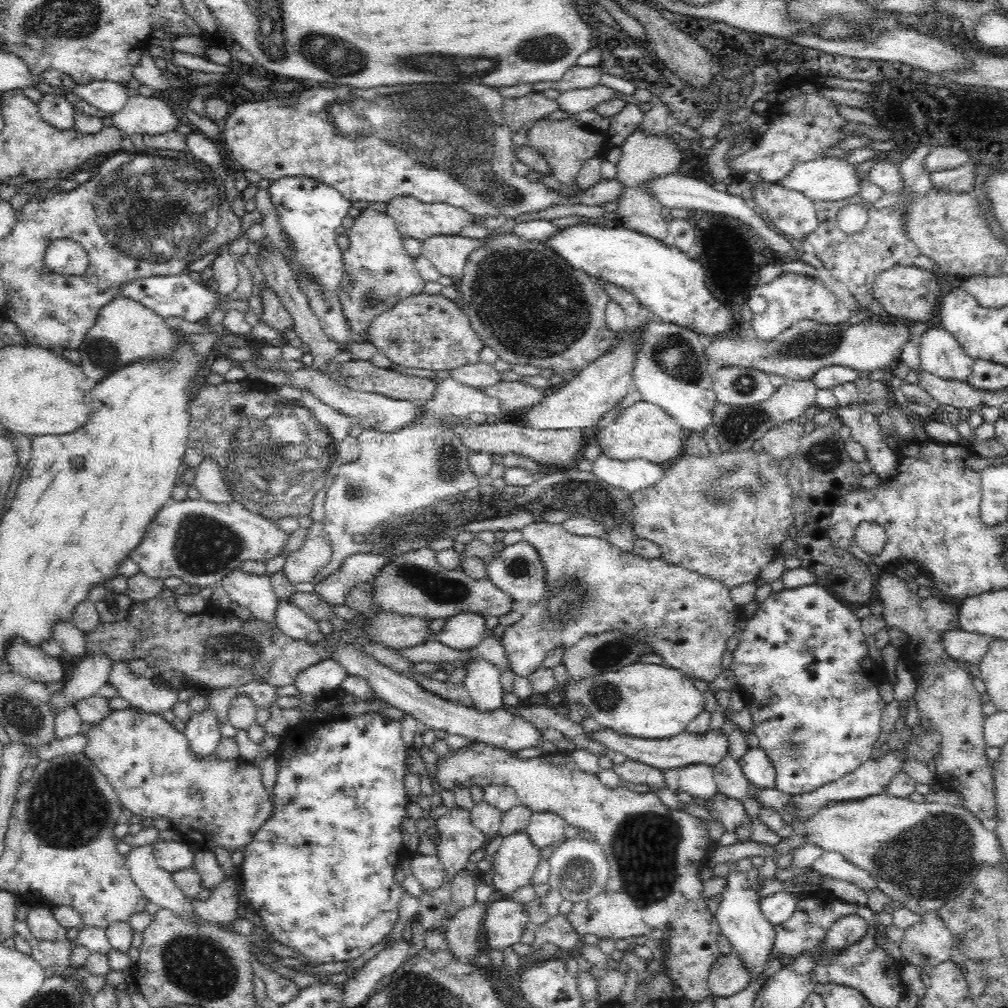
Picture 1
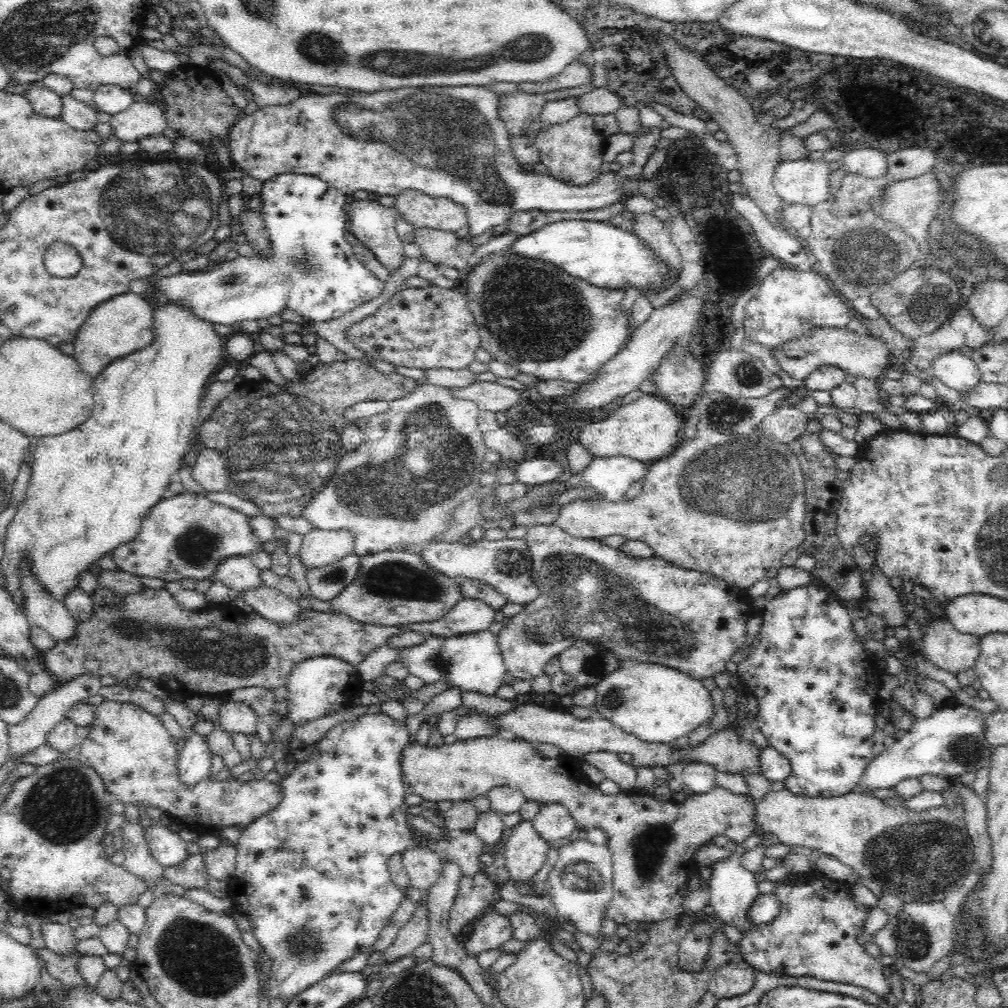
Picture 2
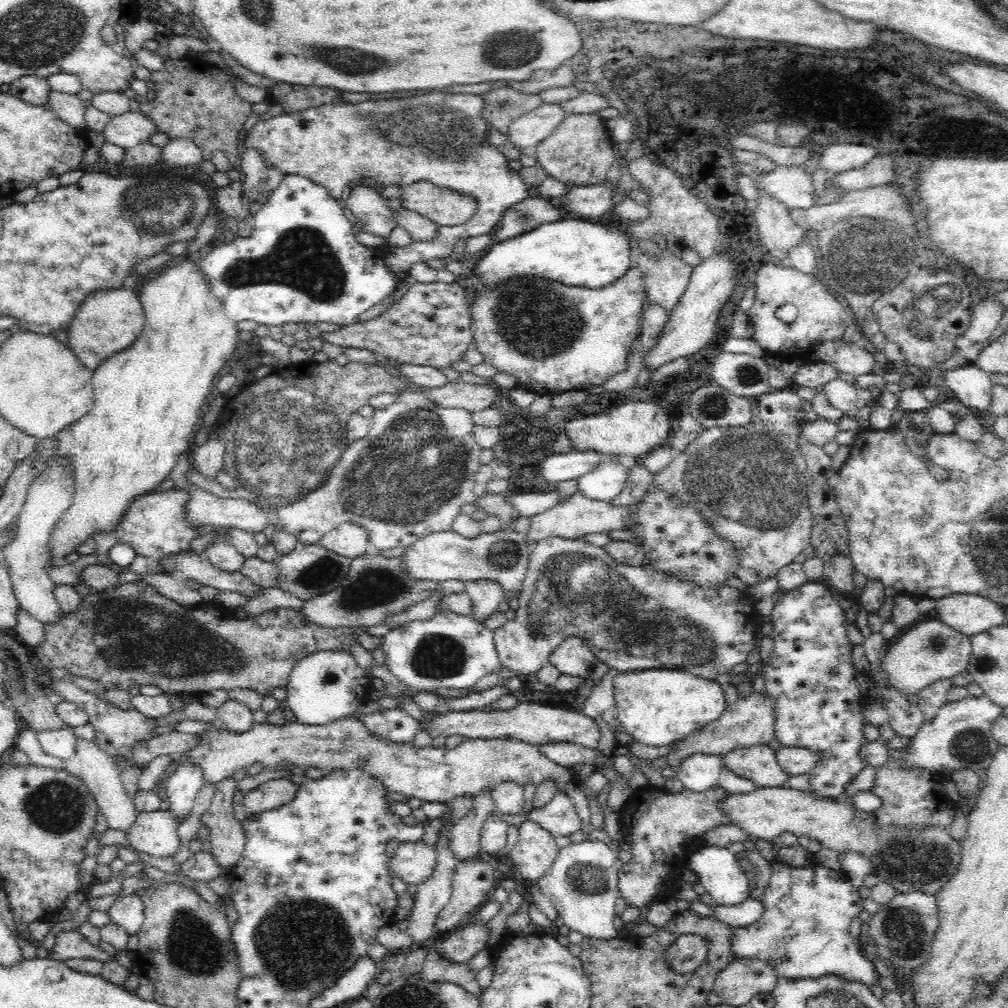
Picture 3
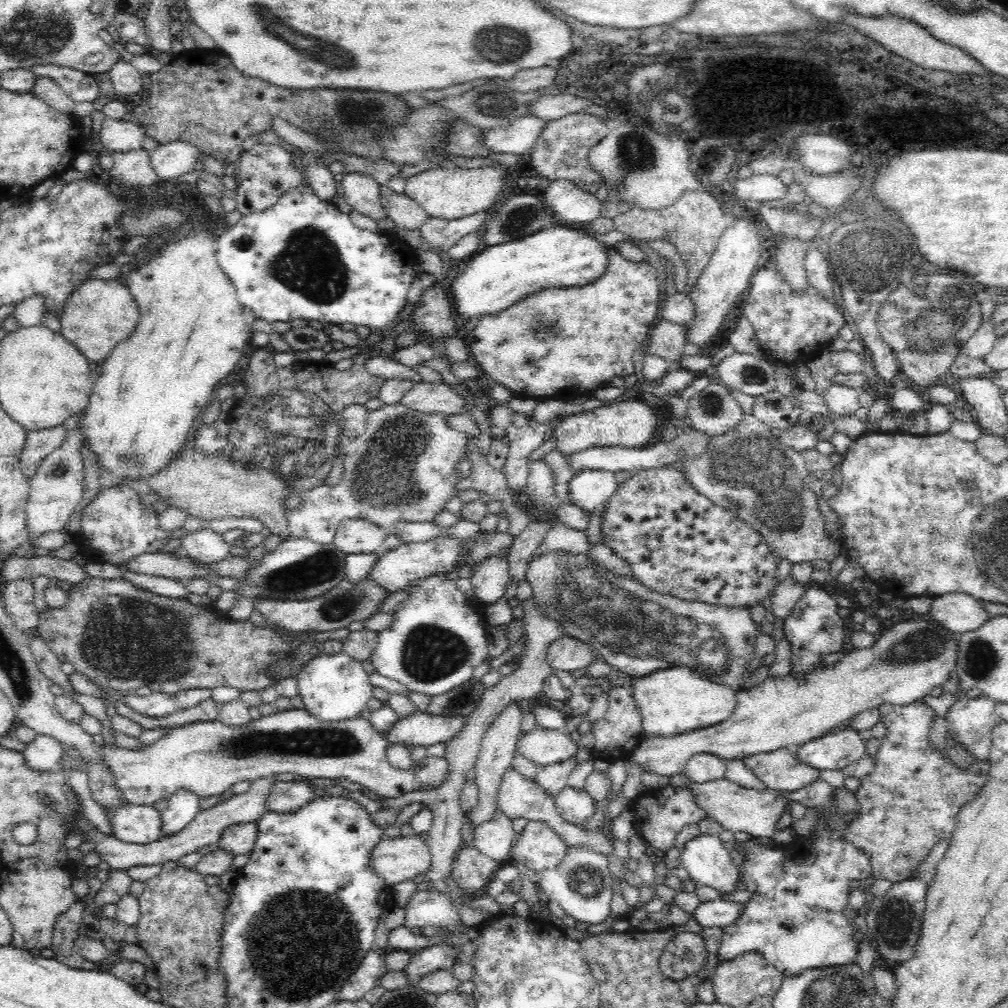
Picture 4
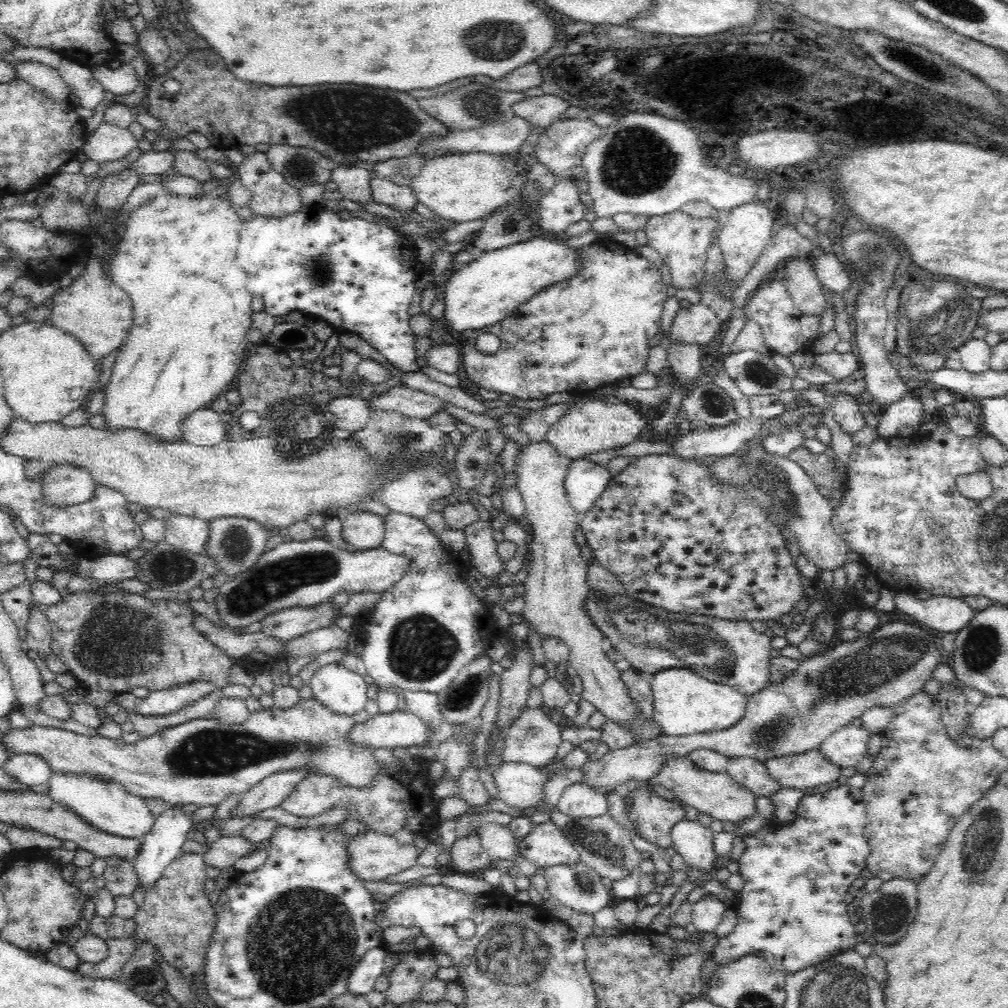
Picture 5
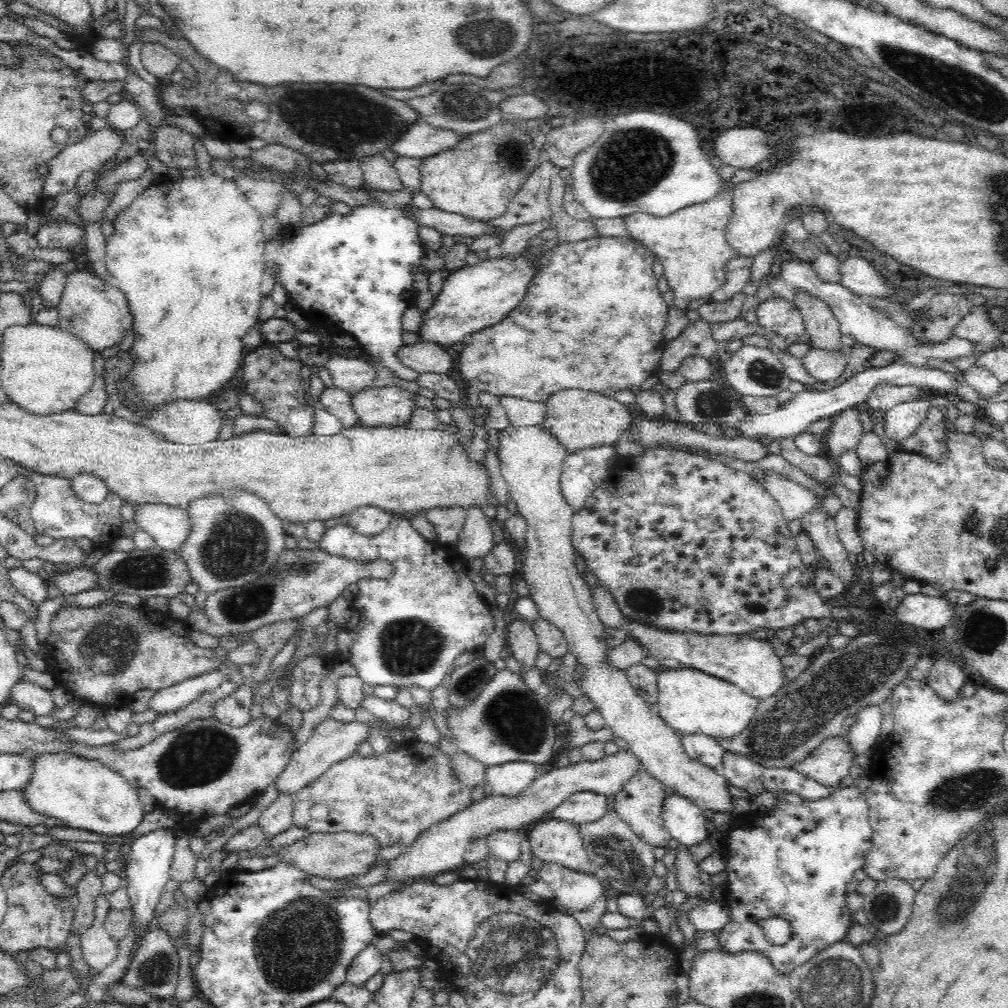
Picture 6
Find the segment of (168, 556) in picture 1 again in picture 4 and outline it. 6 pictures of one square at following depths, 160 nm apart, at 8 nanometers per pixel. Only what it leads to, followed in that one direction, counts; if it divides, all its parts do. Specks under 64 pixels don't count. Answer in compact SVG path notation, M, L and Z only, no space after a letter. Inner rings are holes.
M123 482L115 486L100 488L95 498L81 510L80 536L92 546L100 546L100 554L104 562L124 564L132 556L156 553L164 546L168 533L158 527L156 514L140 505L140 495Z

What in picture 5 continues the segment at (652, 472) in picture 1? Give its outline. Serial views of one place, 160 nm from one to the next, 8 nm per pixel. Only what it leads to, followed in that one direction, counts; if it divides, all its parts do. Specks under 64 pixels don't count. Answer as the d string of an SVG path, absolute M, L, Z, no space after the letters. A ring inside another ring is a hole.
M584 457L572 459L564 478L566 496L572 508L580 514L588 512L610 478L605 465Z

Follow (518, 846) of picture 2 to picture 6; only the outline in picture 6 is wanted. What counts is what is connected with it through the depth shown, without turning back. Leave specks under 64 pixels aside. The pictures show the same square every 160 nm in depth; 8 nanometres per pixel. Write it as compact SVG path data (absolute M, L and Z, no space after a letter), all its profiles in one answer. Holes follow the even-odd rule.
M546 818L532 828L528 838L531 844L531 852L538 856L540 860L543 860L544 863L552 862L570 868L575 872L594 875L594 865L584 848L579 825L564 820Z

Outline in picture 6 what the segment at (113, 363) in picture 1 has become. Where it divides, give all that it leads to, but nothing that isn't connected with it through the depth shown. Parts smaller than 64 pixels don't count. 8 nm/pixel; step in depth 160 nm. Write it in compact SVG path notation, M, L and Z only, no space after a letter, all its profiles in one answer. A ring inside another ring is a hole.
M75 271L66 276L65 289L56 307L58 326L83 340L93 351L100 352L122 342L133 326L125 294L118 286L113 287L88 271Z

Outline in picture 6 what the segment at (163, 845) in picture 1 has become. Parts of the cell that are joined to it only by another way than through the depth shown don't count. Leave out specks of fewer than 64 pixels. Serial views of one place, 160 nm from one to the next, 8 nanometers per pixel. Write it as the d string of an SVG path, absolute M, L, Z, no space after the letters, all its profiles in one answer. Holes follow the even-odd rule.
M44 752L32 757L31 761L32 776L20 791L32 811L62 821L68 828L80 828L109 837L128 834L140 824L144 809L137 789L99 760L67 752Z

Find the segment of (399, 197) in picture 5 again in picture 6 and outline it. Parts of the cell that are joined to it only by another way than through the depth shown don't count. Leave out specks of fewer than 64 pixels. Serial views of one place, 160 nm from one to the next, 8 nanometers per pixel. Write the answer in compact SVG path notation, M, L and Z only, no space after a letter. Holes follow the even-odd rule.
M376 154L359 159L363 173L364 188L372 187L380 191L403 190L393 159L387 154Z

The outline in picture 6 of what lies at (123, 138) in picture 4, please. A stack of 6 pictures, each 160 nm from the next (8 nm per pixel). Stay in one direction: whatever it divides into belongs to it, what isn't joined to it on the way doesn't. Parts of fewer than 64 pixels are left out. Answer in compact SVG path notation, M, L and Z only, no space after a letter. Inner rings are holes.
M106 127L103 130L93 131L80 143L72 144L72 146L68 146L64 151L61 151L50 160L51 162L47 165L48 173L43 176L42 192L45 200L53 201L58 194L72 191L83 172L91 171L95 173L95 171L98 171L105 163L116 157L122 144L123 140L120 136Z

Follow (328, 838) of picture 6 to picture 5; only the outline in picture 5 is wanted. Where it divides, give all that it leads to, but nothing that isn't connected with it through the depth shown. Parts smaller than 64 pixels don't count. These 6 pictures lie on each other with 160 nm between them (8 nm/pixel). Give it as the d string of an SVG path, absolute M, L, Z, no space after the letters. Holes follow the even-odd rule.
M368 830L347 837L346 849L348 849L347 868L363 881L384 880L387 876L398 874L416 865L416 858L419 855L413 844L400 845L394 836L381 835Z

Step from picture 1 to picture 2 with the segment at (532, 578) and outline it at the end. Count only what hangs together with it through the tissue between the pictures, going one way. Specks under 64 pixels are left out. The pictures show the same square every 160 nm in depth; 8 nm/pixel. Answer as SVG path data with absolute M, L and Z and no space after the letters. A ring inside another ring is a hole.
M483 536L468 544L444 539L430 540L423 544L419 555L428 567L452 579L463 576L465 579L478 579L492 586L508 599L508 603L526 605L539 596L538 588L535 588L530 577L531 554L524 538L506 537L501 540L489 540Z

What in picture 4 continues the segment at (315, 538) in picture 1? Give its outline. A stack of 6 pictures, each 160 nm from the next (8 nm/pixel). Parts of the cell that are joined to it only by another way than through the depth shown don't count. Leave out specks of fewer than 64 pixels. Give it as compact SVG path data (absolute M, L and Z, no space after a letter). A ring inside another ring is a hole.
M365 518L343 520L335 532L335 548L346 554L380 552L387 532Z

